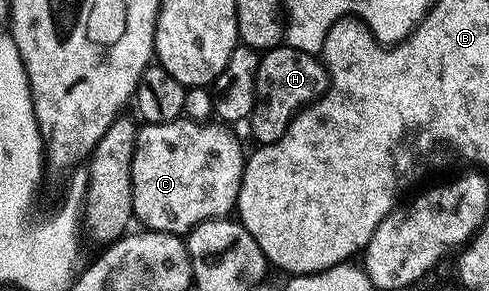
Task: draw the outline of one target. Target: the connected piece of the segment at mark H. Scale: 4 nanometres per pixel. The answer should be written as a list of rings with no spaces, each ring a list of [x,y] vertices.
[[[288,46],[270,48],[261,56],[257,67],[257,101],[247,127],[253,131],[258,145],[274,144],[287,130],[293,117],[307,104],[312,104],[329,88],[329,73],[312,52]]]

